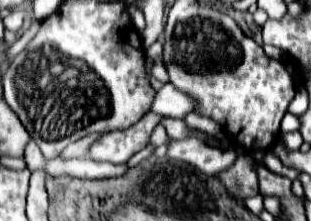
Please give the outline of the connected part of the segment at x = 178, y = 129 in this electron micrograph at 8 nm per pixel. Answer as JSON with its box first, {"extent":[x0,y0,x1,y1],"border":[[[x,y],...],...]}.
{"extent":[162,117,190,139],"border":[[[164,117],[162,119],[162,125],[166,127],[168,131],[168,137],[174,137],[174,139],[186,139],[186,131],[190,131],[184,121],[176,121],[172,117]]]}

